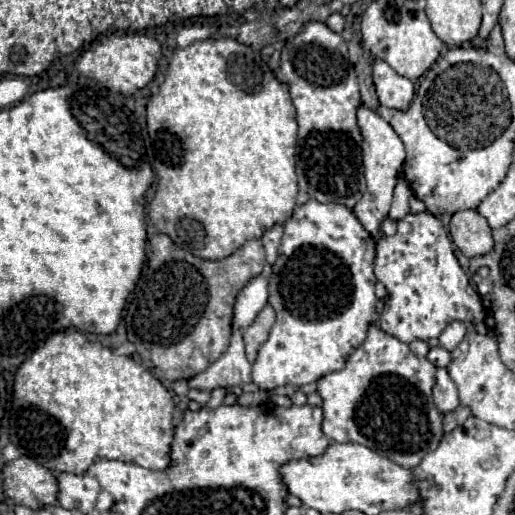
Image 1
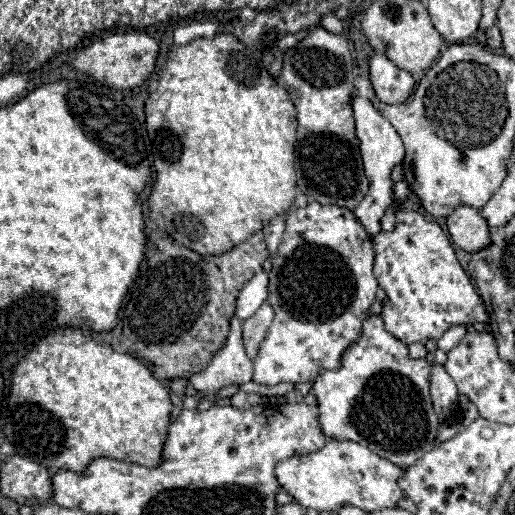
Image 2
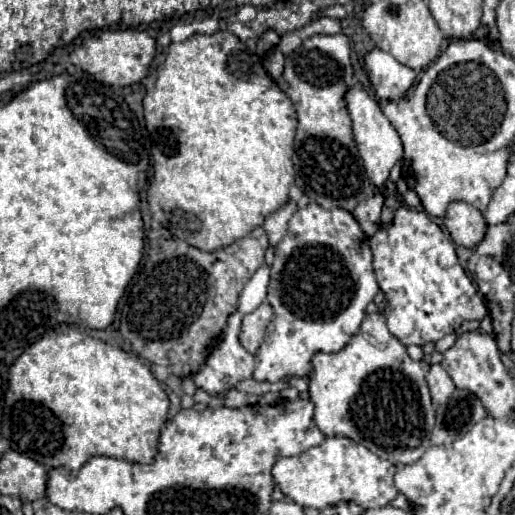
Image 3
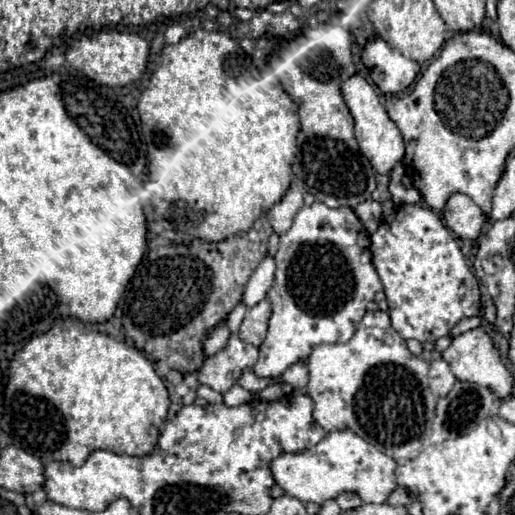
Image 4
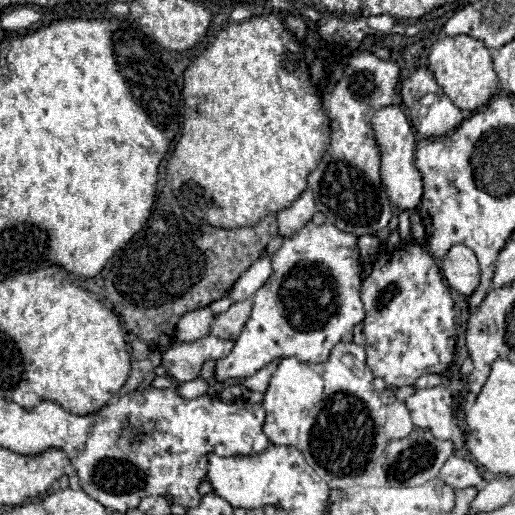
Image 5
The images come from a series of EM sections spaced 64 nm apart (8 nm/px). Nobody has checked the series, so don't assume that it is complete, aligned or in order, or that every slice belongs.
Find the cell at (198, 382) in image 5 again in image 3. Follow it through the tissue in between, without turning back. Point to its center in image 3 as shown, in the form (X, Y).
(235, 399)

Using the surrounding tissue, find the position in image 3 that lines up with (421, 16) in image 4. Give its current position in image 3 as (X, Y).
(418, 19)

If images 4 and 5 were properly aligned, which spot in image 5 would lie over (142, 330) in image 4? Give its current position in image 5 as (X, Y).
(123, 299)

